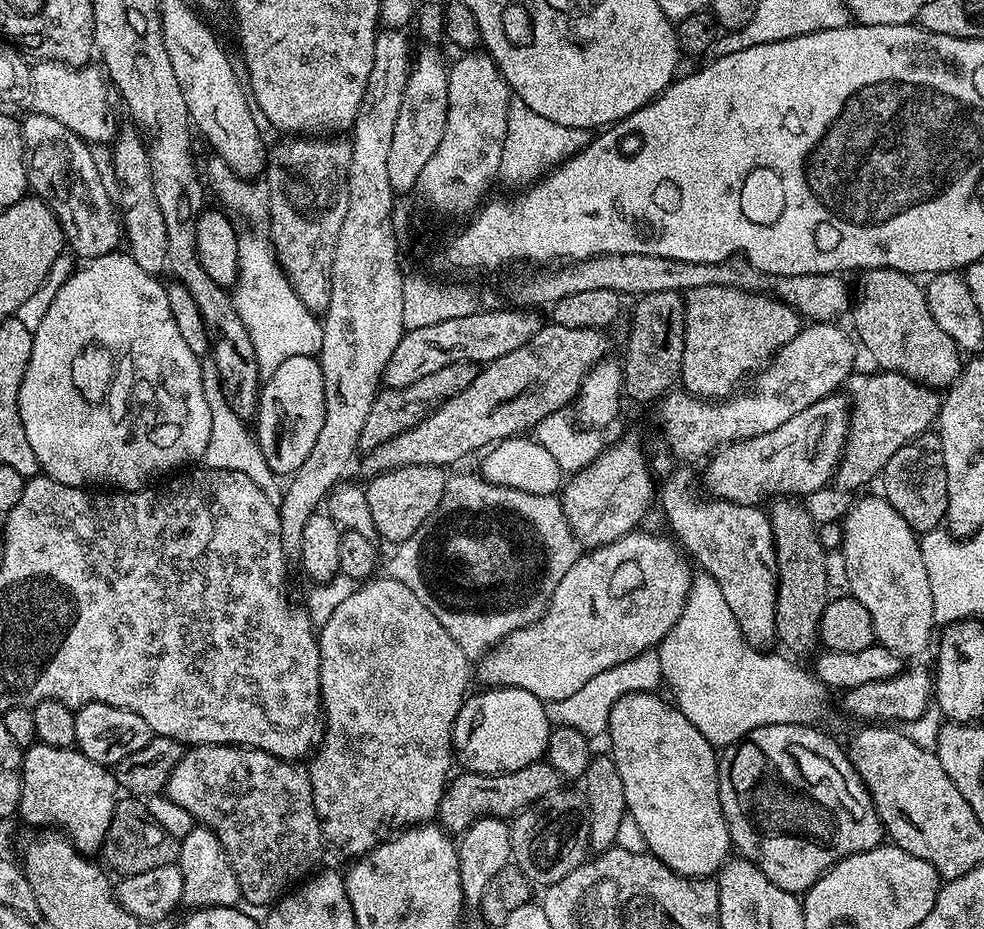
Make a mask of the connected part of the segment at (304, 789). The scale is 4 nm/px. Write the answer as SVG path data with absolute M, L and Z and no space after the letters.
M198 744L189 747L170 774L166 795L174 802L178 802L182 810L190 810L193 821L197 825L208 828L218 838L218 842L222 842L224 853L236 871L236 877L240 883L240 894L245 905L248 903L268 906L279 900L289 890L295 889L297 885L308 879L310 873L317 867L315 864L319 862L320 855L326 852L324 831L320 829L320 819L317 811L314 810L312 787L307 771L291 761L279 759L274 754L266 754L261 748L241 748L239 744Z

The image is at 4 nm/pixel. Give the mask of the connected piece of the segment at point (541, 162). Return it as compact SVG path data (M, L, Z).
M513 98L508 107L508 121L506 122L506 142L502 146L502 166L500 167L499 179L505 180L508 184L524 184L520 186L528 186L540 179L541 176L547 176L549 172L558 164L563 164L576 152L582 152L590 139L590 132L587 128L575 128L574 126L558 126L558 122L550 122L550 118L542 118L542 114L534 114L534 110L530 110L530 106L526 106L526 102Z

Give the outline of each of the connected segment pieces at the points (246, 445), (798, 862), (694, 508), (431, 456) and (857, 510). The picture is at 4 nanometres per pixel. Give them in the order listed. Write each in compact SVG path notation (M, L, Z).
M208 370L204 373L204 389L206 390L206 402L210 402L210 442L204 451L203 463L210 468L218 470L238 470L238 474L246 474L246 478L250 478L250 482L254 482L254 486L258 486L262 490L262 494L266 494L266 498L270 498L270 502L274 507L280 509L282 506L282 498L284 497L284 488L275 472L270 470L270 466L266 462L266 458L262 454L260 445L256 442L253 429L246 425L245 417L233 408L228 397L224 395L223 388L220 387L220 377L215 371Z
M806 724L762 726L758 730L743 736L736 744L727 745L718 760L720 805L722 806L724 820L728 823L728 833L732 839L735 851L751 864L757 864L762 870L762 874L766 874L766 878L770 878L770 882L774 886L797 894L807 892L809 886L814 882L818 882L821 874L829 872L838 861L845 860L848 856L853 856L859 852L880 847L886 836L884 823L878 818L872 795L868 793L868 787L864 785L862 778L854 770L852 759L848 757L847 751L841 745L839 748L826 733L819 732L818 729L819 727Z
M680 467L684 468L674 469L658 488L658 504L664 507L664 516L672 527L671 535L697 565L704 567L701 569L711 576L718 590L722 590L728 613L738 622L744 640L750 646L768 650L777 643L774 614L778 577L774 534L767 511L755 504L735 504L715 498L699 500L688 489L692 484L692 472L688 469L691 467Z
M545 323L526 346L518 346L518 350L510 350L510 354L483 365L466 390L434 408L418 426L367 453L363 457L367 475L374 477L406 466L449 466L466 459L471 452L479 453L499 441L535 429L542 418L565 411L568 403L577 399L588 372L607 357L608 340L604 336L607 335L599 328L574 330Z
M880 494L857 499L845 514L842 527L844 537L838 550L846 562L846 578L850 578L848 590L855 600L866 606L876 643L901 658L918 655L928 643L933 643L932 628L935 629L937 623L934 594L917 533Z

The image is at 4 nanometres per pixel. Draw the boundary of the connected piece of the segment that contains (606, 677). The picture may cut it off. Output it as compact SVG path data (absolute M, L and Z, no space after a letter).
M659 651L643 652L630 662L622 662L610 670L602 670L602 674L590 678L590 682L586 682L582 690L570 694L570 698L551 701L547 705L548 719L553 725L570 726L589 738L603 737L608 730L610 710L614 710L614 704L619 699L631 692L656 692L661 687L663 678Z

